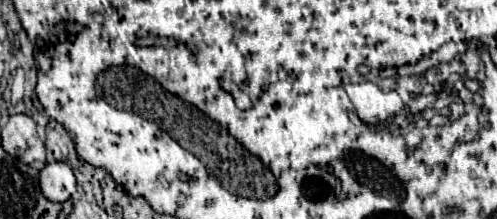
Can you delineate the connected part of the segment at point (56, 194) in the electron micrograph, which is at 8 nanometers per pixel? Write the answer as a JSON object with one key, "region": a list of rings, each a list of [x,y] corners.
{"region":[[[52,162],[40,170],[40,188],[52,202],[66,202],[76,192],[76,178],[66,162]]]}

